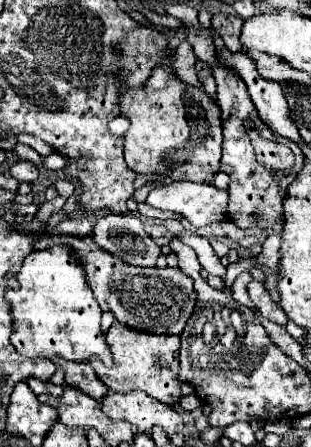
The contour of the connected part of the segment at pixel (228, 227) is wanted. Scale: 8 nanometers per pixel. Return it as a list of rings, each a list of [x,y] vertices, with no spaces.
[[[229,220],[222,224],[222,229],[226,236],[235,242],[238,242],[244,236],[248,235],[248,230],[239,228]]]

